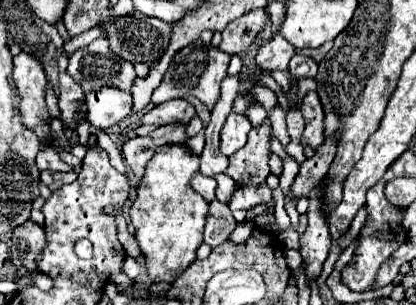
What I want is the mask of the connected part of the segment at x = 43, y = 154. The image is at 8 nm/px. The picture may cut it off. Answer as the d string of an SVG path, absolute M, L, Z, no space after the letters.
M49 147L41 149L39 155L37 155L37 169L39 171L45 171L45 169L51 169L51 171L71 171L73 167L69 167L67 163L63 163L55 151L51 151Z

